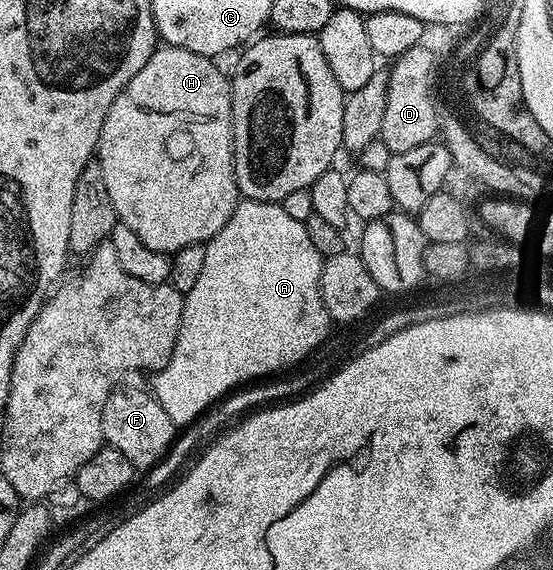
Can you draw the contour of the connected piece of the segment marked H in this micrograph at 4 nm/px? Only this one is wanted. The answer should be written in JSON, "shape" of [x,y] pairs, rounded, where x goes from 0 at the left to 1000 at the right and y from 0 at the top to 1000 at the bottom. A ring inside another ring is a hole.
{"shape":[[[289,81],[269,100],[269,107],[262,107],[262,114],[255,114],[248,135],[241,135],[241,142],[233,142],[233,149],[226,149],[226,156],[219,156],[212,177],[204,177],[204,184],[183,219],[175,282],[183,289],[183,304],[190,311],[190,332],[197,332],[197,353],[204,360],[213,389],[233,395],[233,402],[241,402],[241,409],[248,409],[248,416],[255,416],[255,423],[262,423],[262,430],[278,440],[315,444],[351,426],[374,428],[385,414],[400,409],[407,388],[414,388],[414,381],[421,381],[421,367],[436,353],[421,289],[418,149],[412,133],[401,132],[382,111],[387,109],[376,98],[342,93],[342,86]]]}

